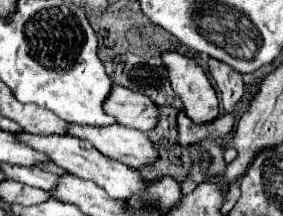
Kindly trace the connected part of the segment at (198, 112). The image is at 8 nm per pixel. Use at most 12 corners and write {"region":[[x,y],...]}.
{"region":[[162,53],[174,93],[196,123],[214,121],[218,97],[202,67]]}

